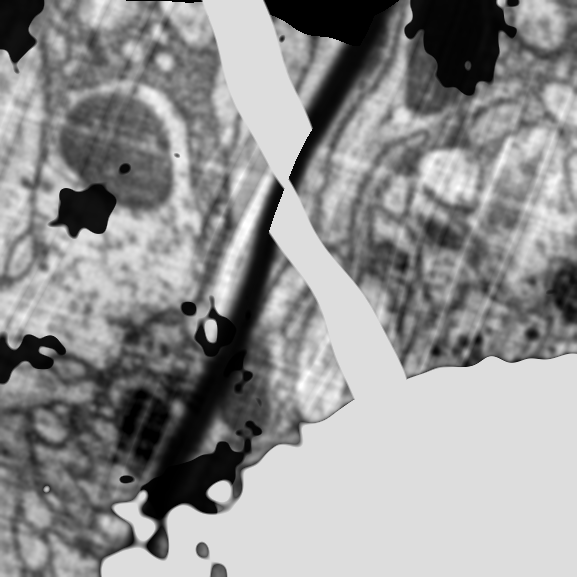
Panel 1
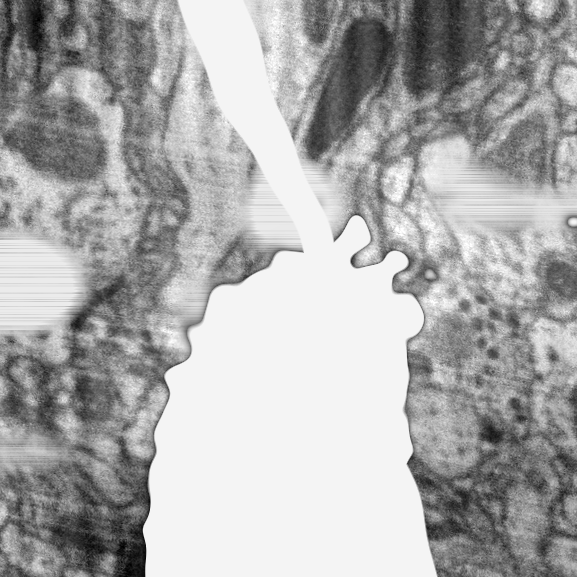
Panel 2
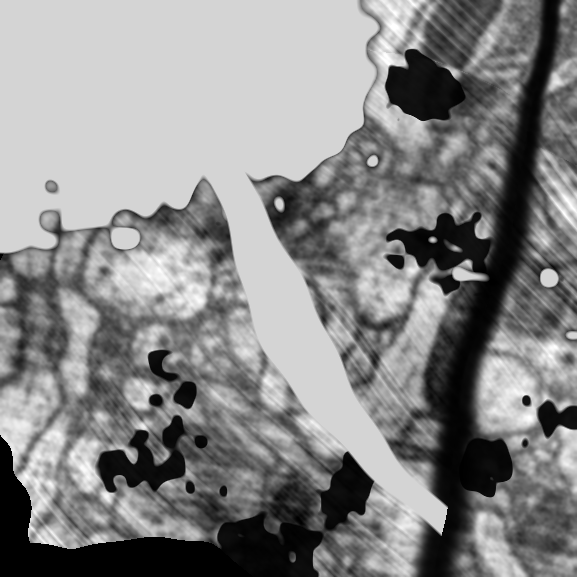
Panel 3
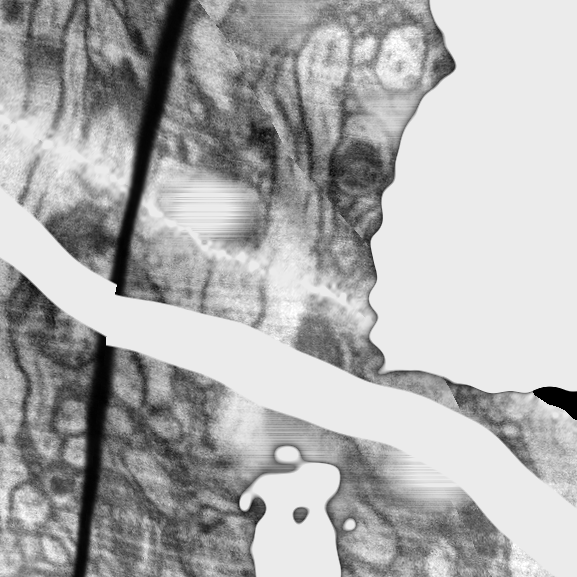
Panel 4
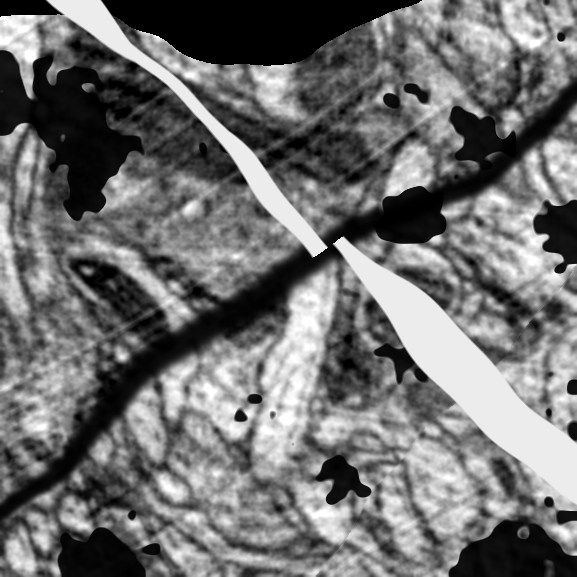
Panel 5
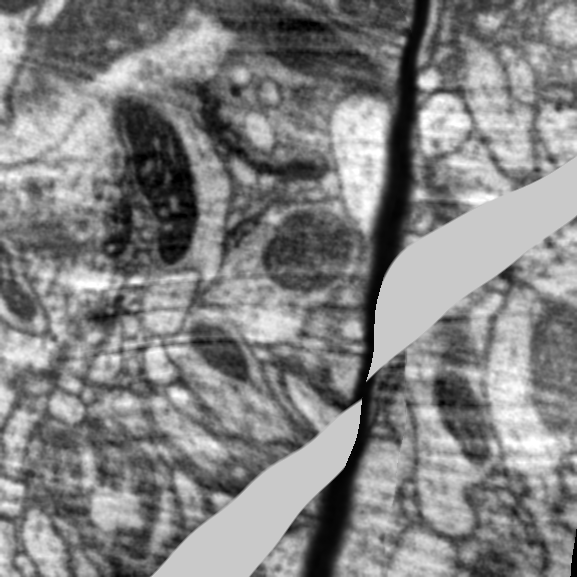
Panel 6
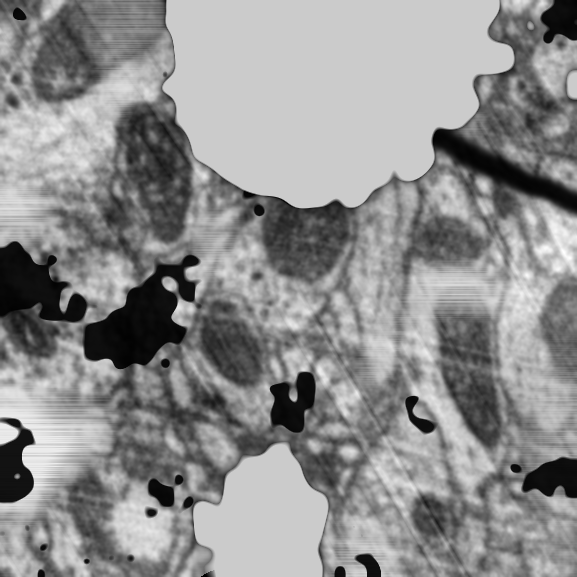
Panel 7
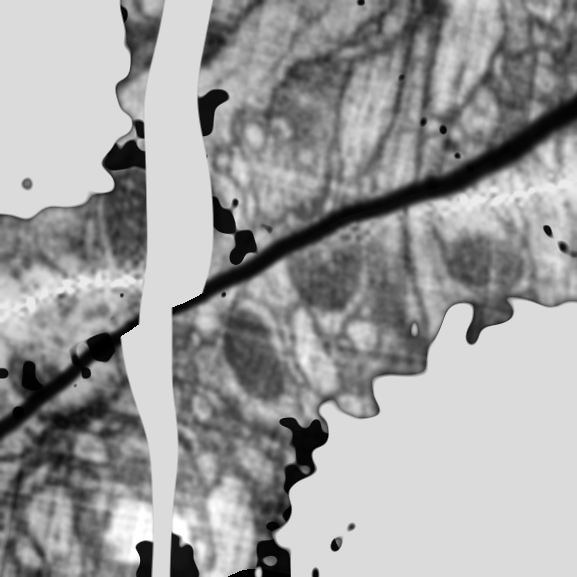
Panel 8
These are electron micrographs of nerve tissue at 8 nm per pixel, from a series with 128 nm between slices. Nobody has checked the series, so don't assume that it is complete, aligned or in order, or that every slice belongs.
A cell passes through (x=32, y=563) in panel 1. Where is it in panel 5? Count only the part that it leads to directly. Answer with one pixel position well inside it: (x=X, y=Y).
(x=19, y=552)

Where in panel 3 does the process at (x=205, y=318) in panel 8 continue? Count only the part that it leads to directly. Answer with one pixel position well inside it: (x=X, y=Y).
(x=242, y=328)

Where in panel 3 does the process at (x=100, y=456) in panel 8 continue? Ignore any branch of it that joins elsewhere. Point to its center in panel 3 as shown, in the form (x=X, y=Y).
(x=139, y=393)

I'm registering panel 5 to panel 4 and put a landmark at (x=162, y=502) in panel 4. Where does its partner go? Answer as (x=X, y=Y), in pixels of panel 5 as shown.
(x=188, y=575)

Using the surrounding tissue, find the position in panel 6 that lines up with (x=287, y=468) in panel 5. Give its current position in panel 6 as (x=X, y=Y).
(x=310, y=395)

